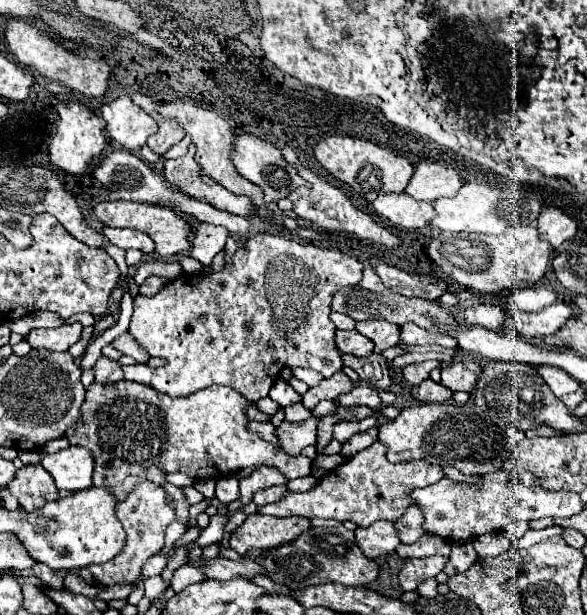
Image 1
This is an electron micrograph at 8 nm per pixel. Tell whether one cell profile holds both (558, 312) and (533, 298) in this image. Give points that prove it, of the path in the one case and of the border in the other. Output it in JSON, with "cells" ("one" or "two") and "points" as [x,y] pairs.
{"cells":"two","points":[[512,303],[521,310],[527,312],[536,312],[560,300]]}

